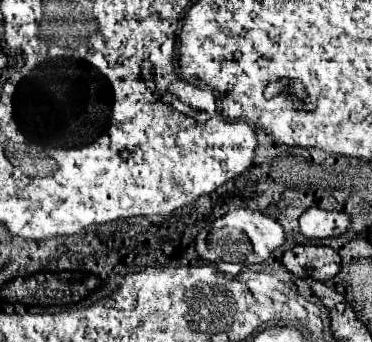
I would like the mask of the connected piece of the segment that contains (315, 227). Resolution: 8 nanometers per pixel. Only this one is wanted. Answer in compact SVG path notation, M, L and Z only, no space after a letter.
M309 208L299 218L301 234L313 240L335 238L351 228L351 216L345 212L327 212L321 208Z

